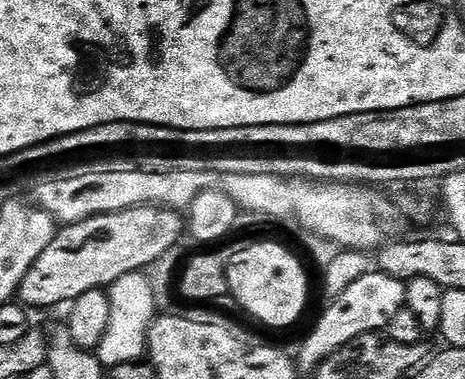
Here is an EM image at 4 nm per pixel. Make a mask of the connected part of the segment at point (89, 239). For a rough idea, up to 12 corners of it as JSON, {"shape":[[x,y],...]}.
{"shape":[[151,206],[65,224],[22,278],[28,310],[71,305],[181,243]]}

